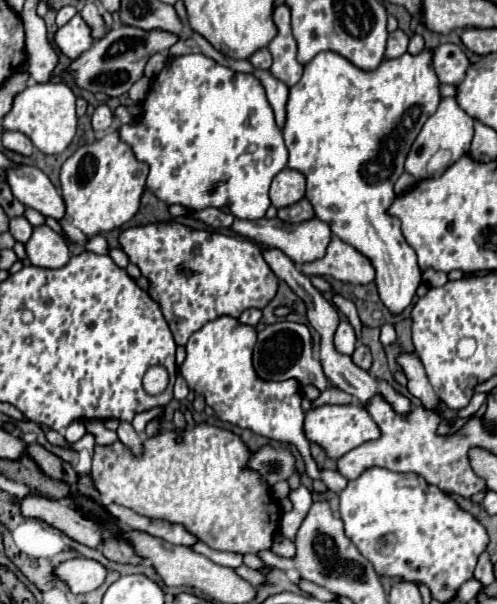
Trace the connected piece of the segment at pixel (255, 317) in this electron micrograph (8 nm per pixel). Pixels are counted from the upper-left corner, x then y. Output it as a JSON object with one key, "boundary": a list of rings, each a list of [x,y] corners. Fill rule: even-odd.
{"boundary":[[[247,309],[247,311],[243,311],[243,313],[241,313],[239,321],[241,321],[241,323],[245,323],[245,325],[253,325],[253,327],[255,327],[255,325],[261,321],[261,317],[263,317],[261,309]]]}

